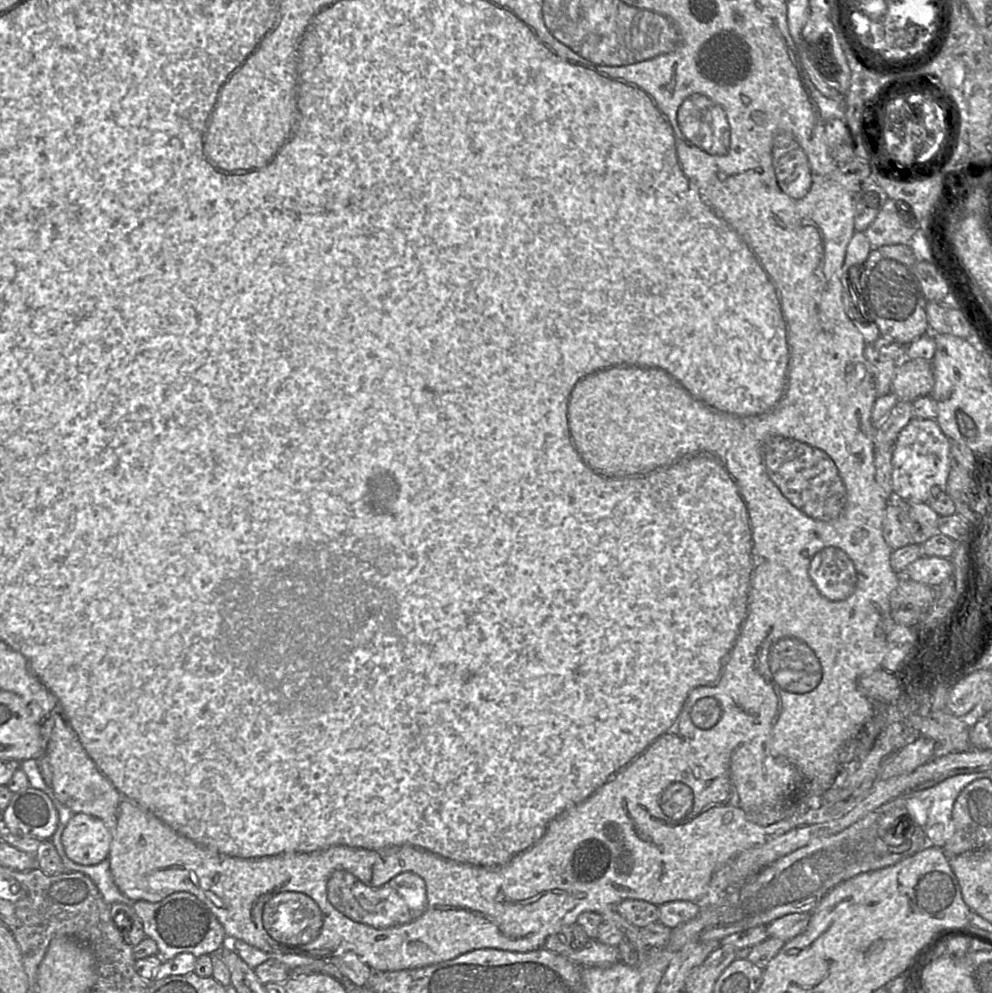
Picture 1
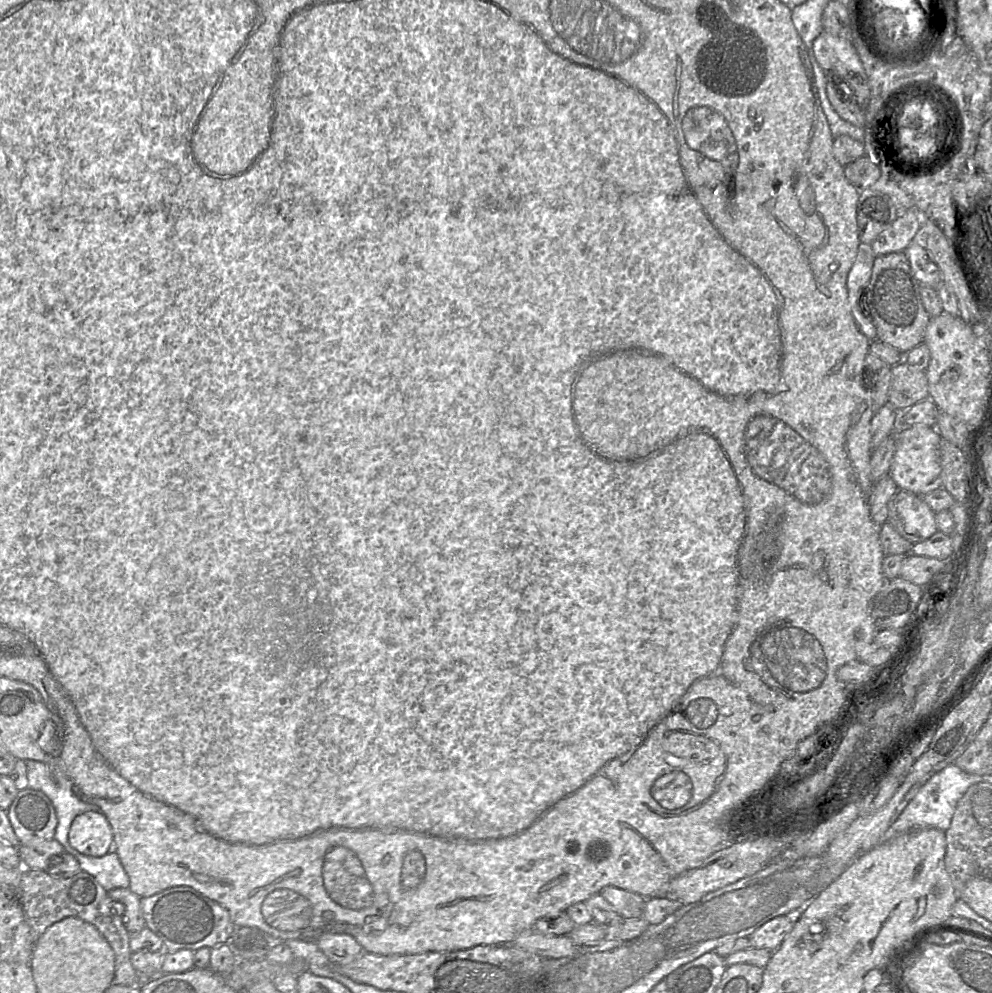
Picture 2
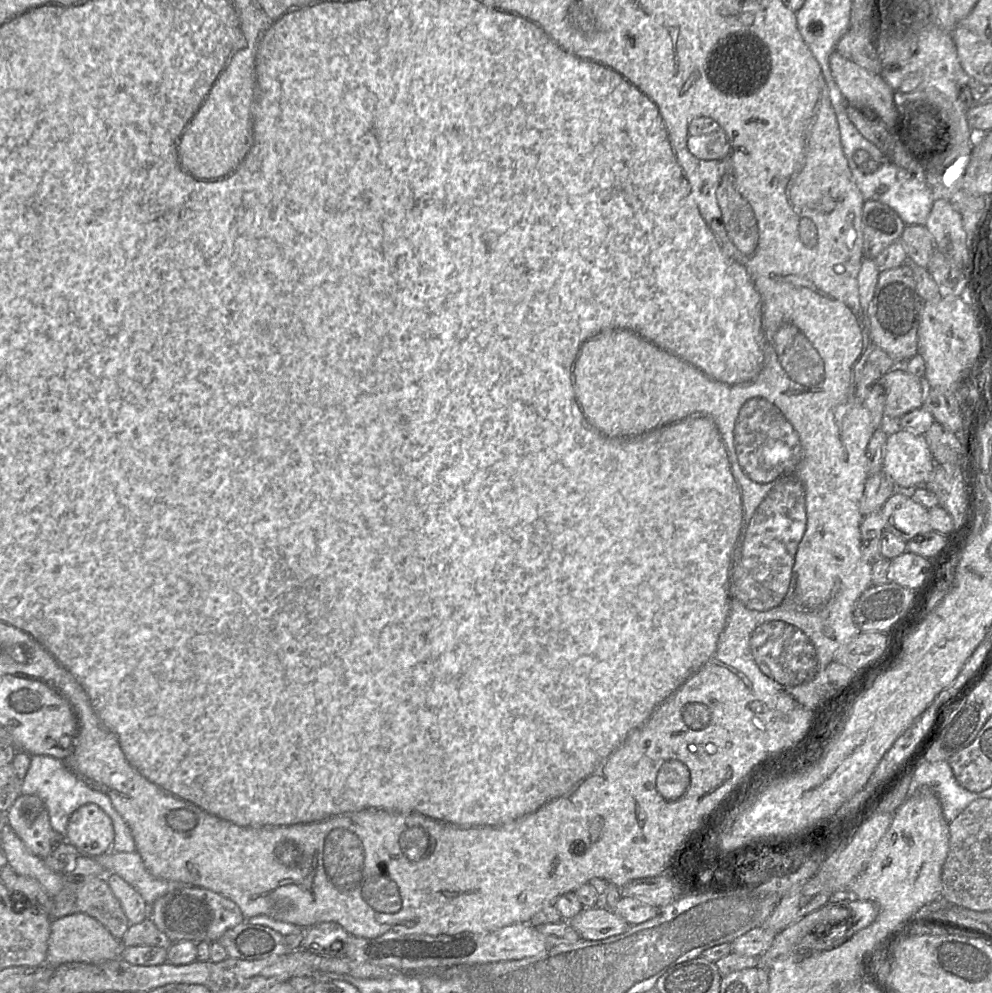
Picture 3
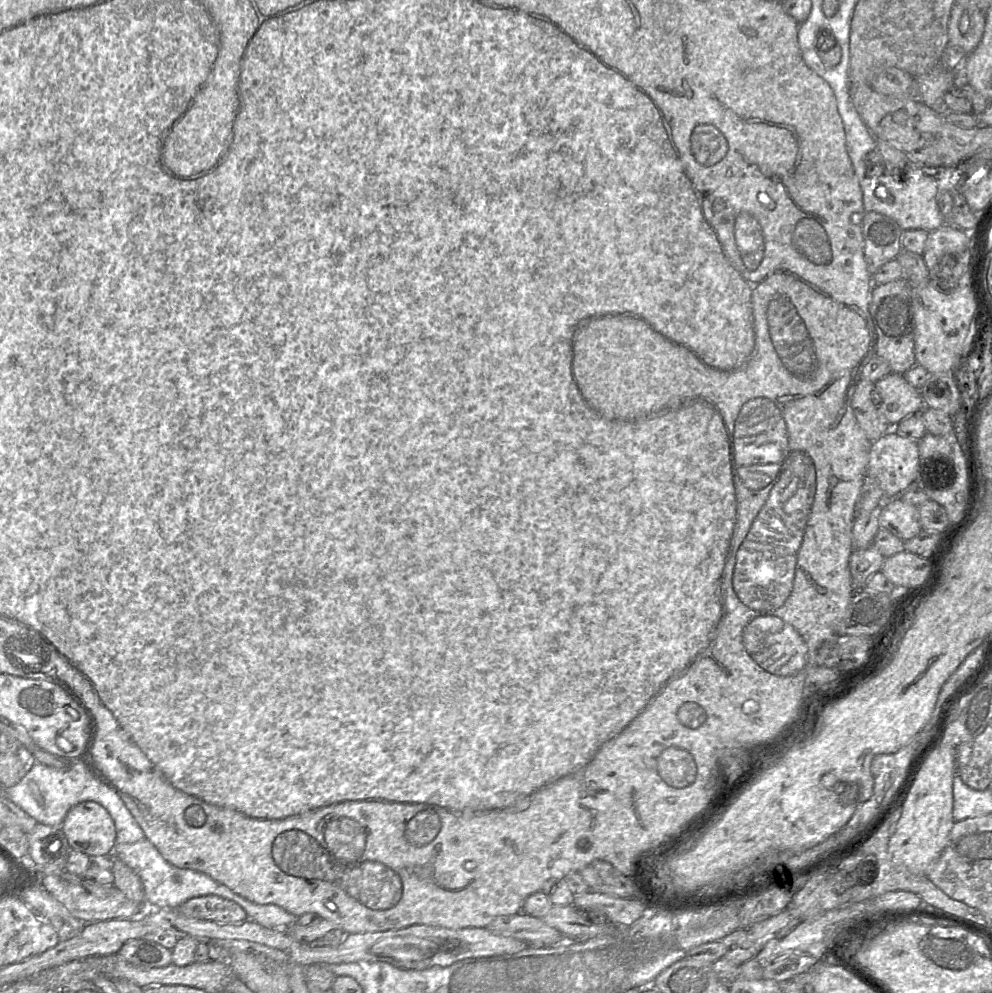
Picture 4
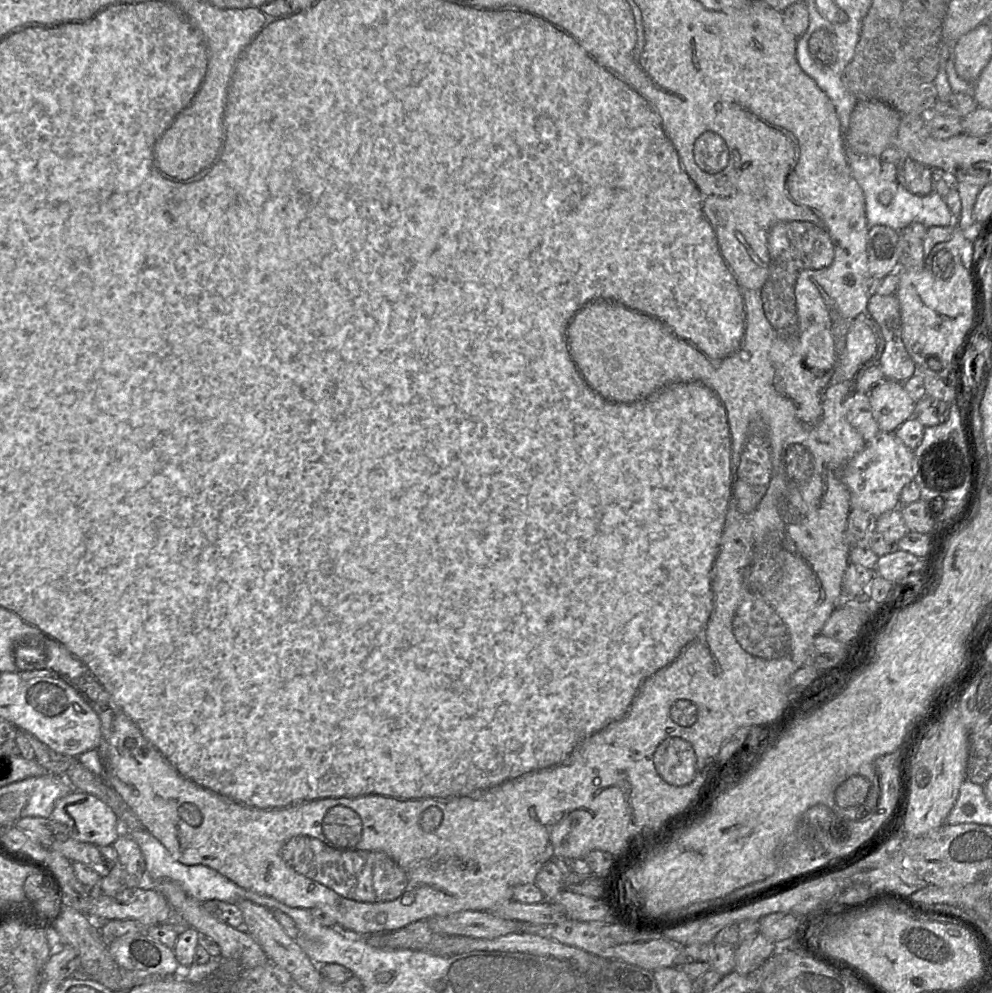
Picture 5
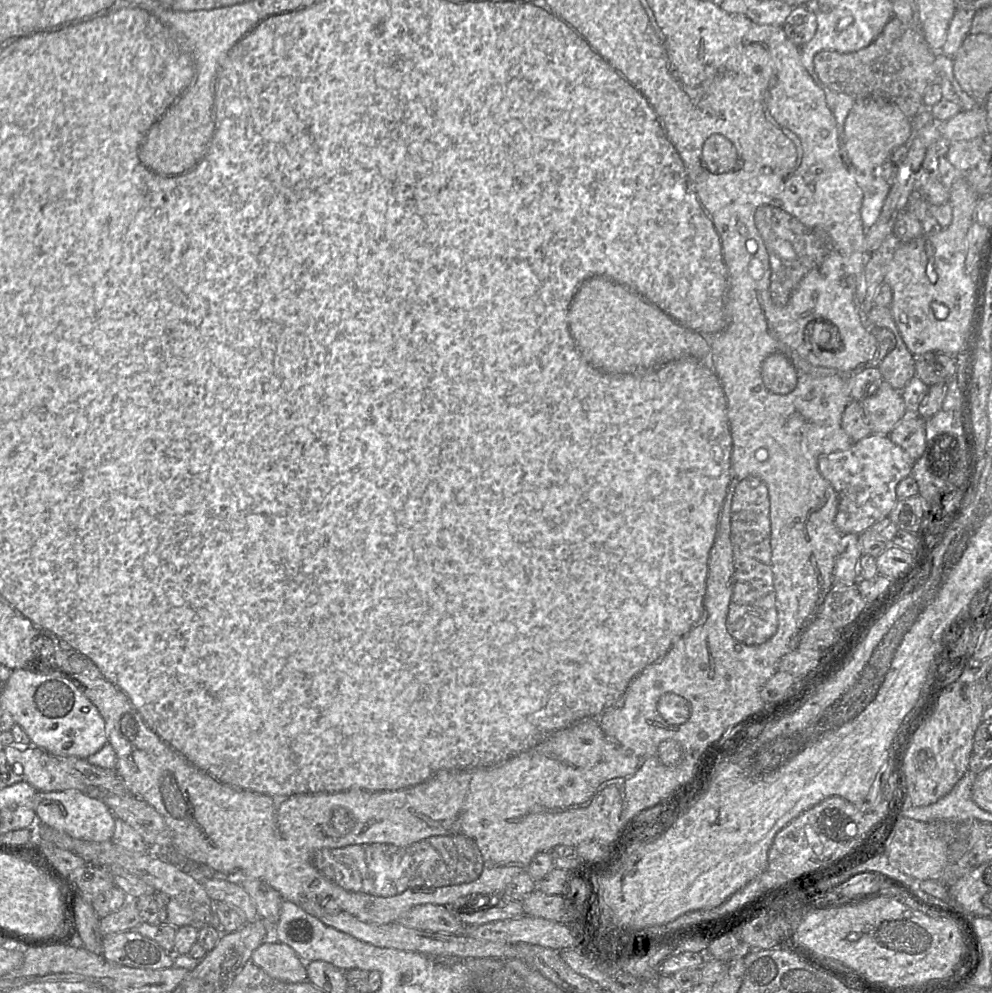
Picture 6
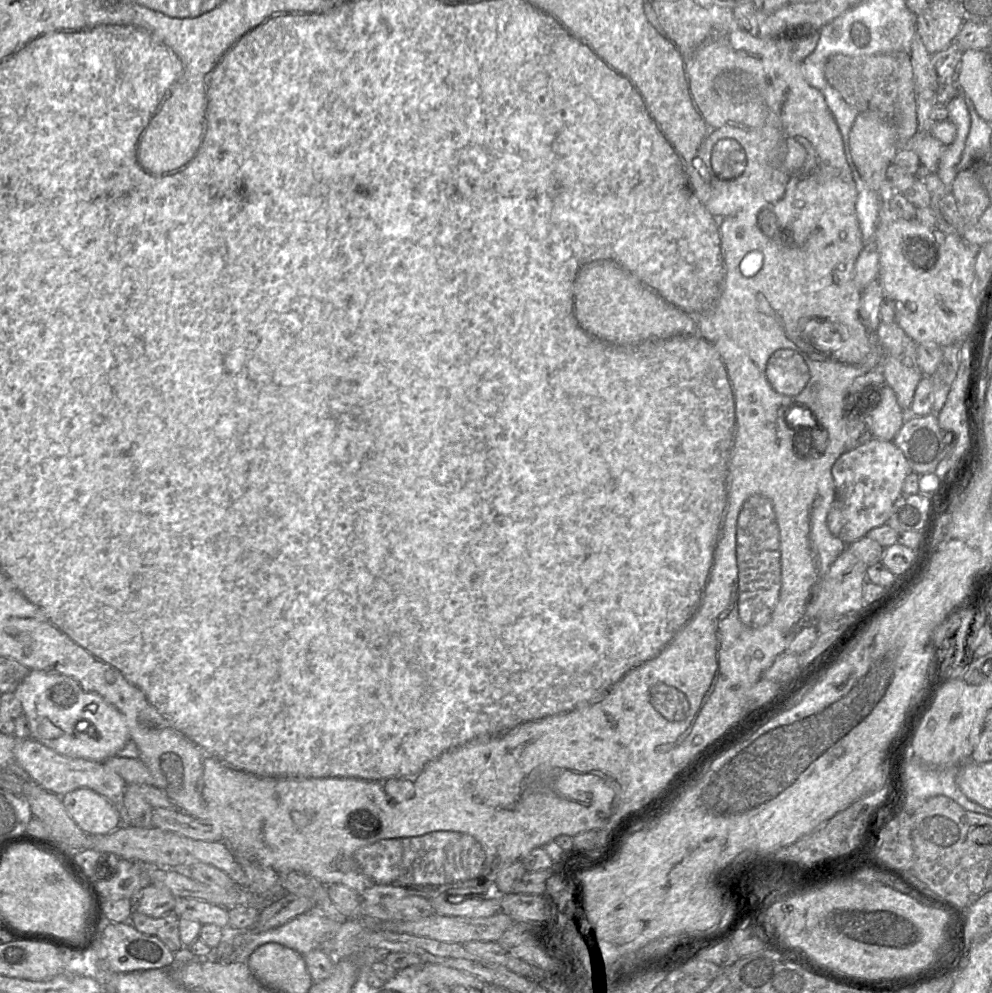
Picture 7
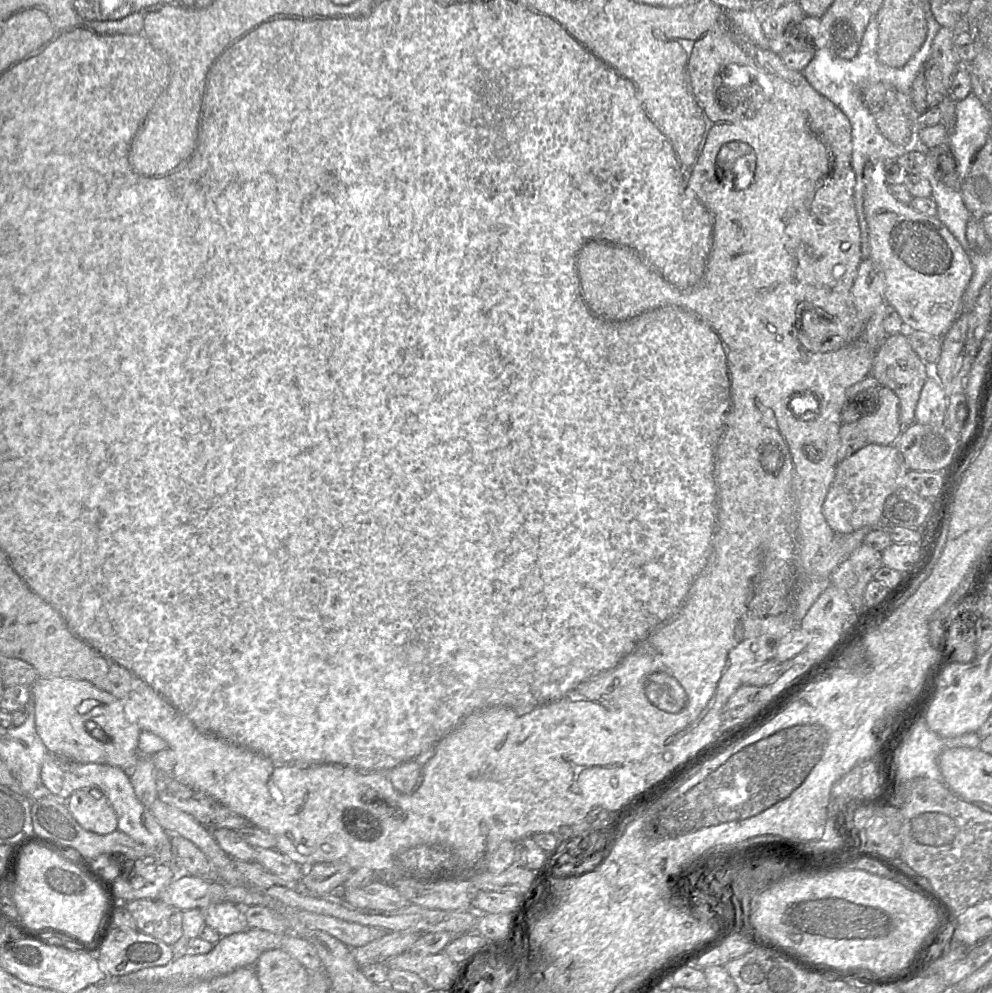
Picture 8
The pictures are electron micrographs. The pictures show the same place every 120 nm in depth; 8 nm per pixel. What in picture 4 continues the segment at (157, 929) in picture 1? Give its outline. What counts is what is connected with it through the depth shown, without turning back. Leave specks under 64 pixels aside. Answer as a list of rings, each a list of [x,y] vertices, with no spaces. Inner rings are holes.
[[[216,895],[190,898],[177,909],[187,918],[218,923],[243,923],[248,920],[246,912],[240,905]]]

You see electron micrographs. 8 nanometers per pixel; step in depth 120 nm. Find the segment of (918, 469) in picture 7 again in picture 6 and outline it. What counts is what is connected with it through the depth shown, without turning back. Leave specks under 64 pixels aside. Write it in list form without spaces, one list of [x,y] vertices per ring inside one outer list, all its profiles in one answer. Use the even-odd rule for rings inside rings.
[[[907,410],[907,415],[894,427],[889,437],[906,452],[912,461],[916,461],[926,449],[925,427],[925,419]]]

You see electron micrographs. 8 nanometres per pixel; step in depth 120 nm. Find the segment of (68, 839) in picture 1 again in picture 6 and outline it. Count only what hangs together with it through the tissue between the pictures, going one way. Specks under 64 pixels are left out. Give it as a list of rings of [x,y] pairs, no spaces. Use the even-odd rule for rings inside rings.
[[[76,789],[60,792],[37,791],[34,796],[34,810],[38,822],[63,831],[76,839],[106,842],[111,840],[114,834],[116,817],[110,808],[101,799]]]

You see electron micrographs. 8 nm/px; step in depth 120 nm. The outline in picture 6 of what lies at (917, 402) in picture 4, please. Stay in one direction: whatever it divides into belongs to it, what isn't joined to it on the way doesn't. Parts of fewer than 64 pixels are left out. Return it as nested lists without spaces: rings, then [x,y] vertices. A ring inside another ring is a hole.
[[[881,380],[874,393],[861,402],[866,422],[872,433],[889,435],[894,427],[907,415],[901,391]]]

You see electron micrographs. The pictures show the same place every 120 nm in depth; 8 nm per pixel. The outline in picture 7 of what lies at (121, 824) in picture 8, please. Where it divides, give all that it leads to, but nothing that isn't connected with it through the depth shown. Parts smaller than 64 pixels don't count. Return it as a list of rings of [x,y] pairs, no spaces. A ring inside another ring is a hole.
[[[32,738],[17,741],[14,747],[14,762],[28,774],[32,781],[57,796],[64,796],[79,788],[88,788],[95,791],[105,797],[117,809],[122,826],[130,826],[123,807],[127,784],[119,774],[102,762],[60,755]]]

